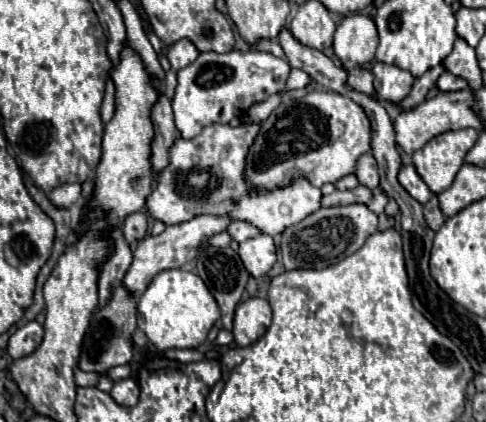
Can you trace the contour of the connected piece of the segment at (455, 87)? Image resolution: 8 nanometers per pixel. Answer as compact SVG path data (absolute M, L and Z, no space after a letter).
M444 71L438 79L438 89L442 91L462 91L462 89L468 89L468 81L466 79L460 79L458 75L452 75L450 71Z

